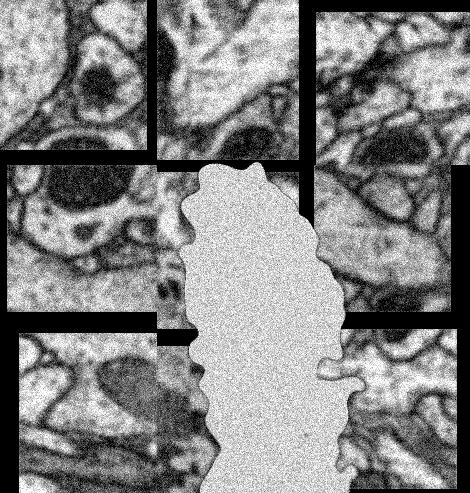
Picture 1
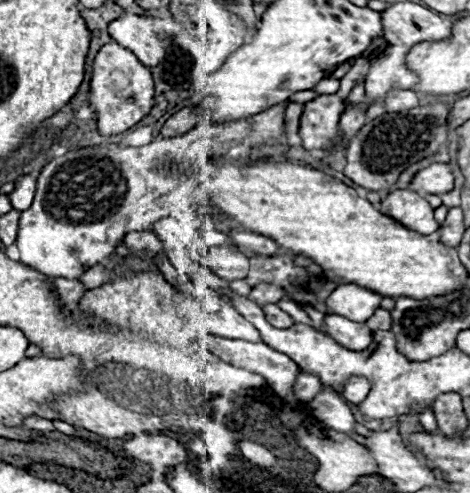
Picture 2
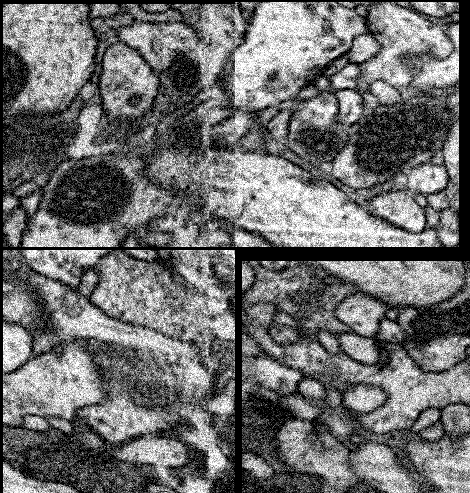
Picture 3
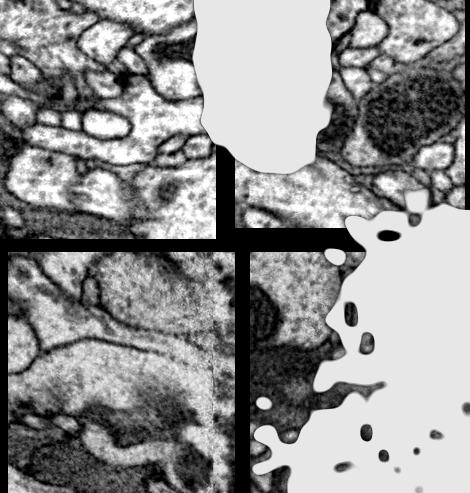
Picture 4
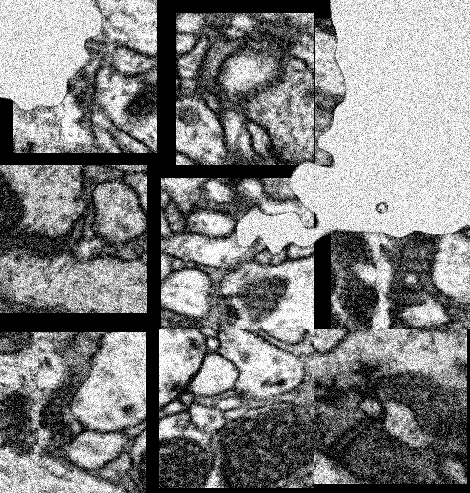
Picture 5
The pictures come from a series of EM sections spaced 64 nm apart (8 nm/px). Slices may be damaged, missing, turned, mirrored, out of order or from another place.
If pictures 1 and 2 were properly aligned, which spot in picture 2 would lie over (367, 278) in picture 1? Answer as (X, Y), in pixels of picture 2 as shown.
(387, 295)

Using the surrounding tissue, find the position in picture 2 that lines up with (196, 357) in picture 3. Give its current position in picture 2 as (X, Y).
(193, 354)

